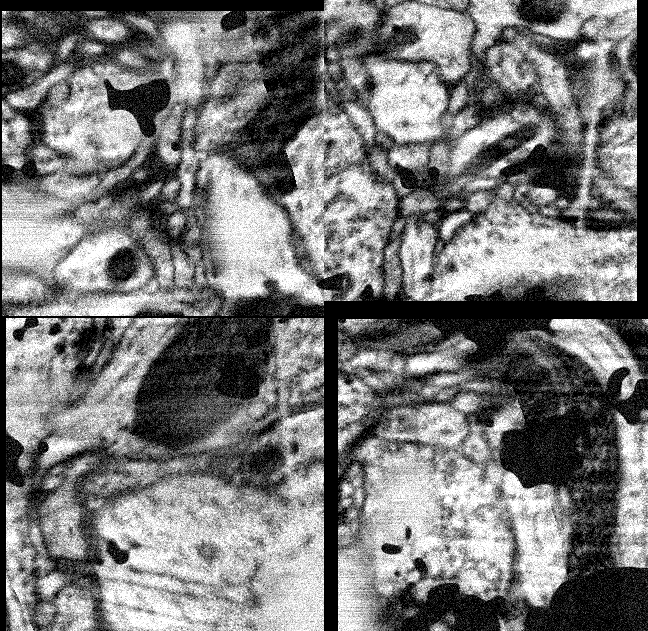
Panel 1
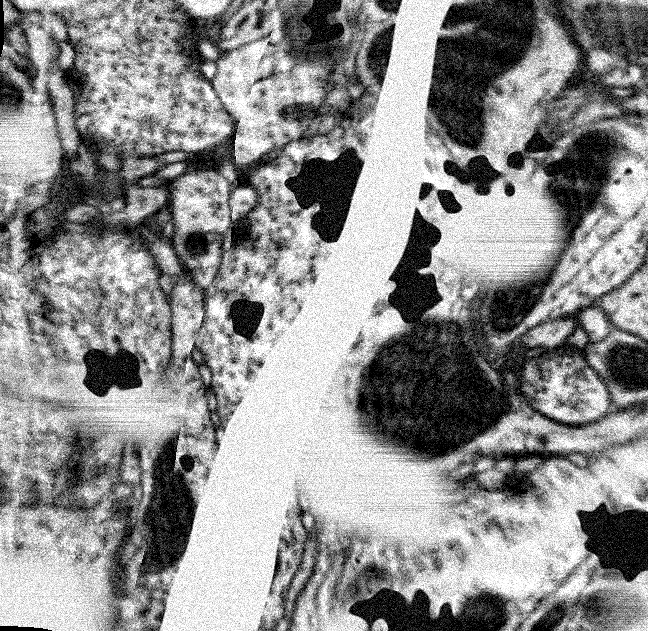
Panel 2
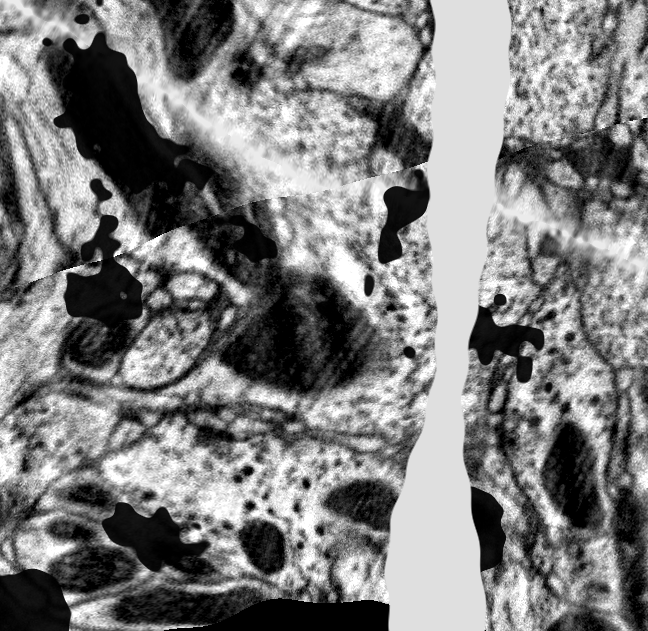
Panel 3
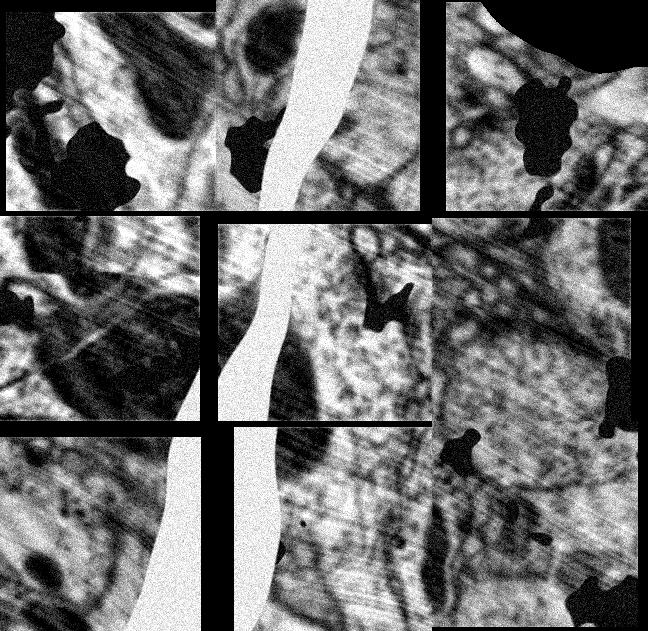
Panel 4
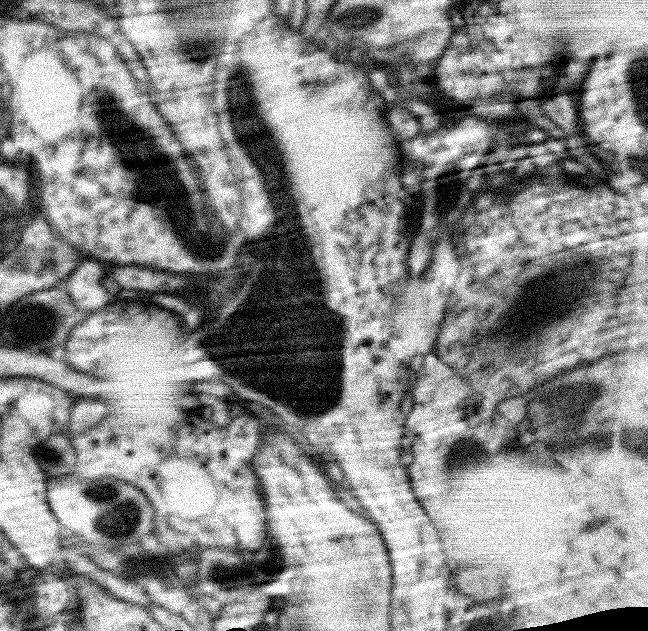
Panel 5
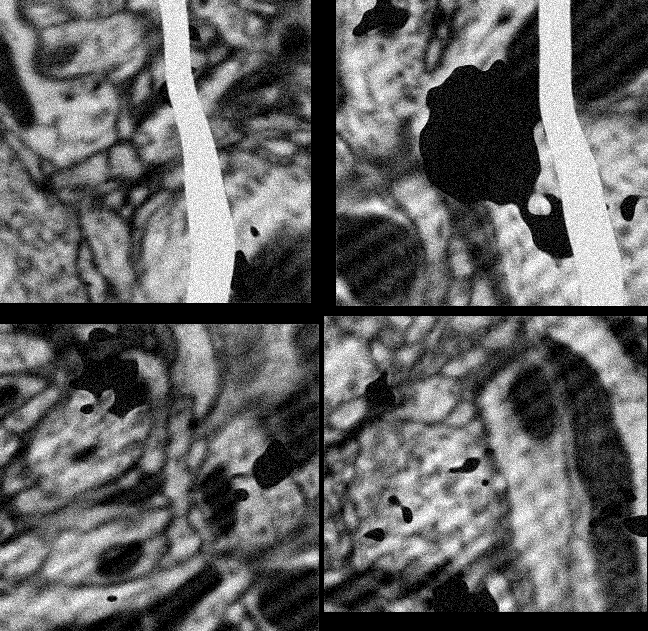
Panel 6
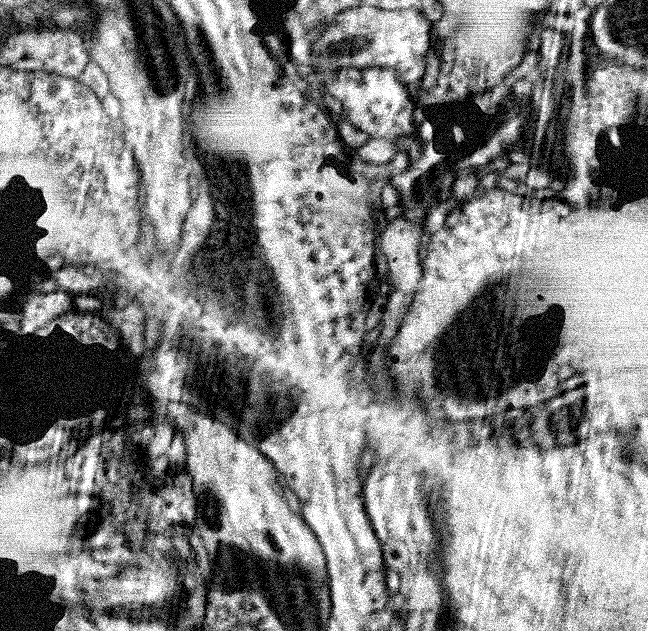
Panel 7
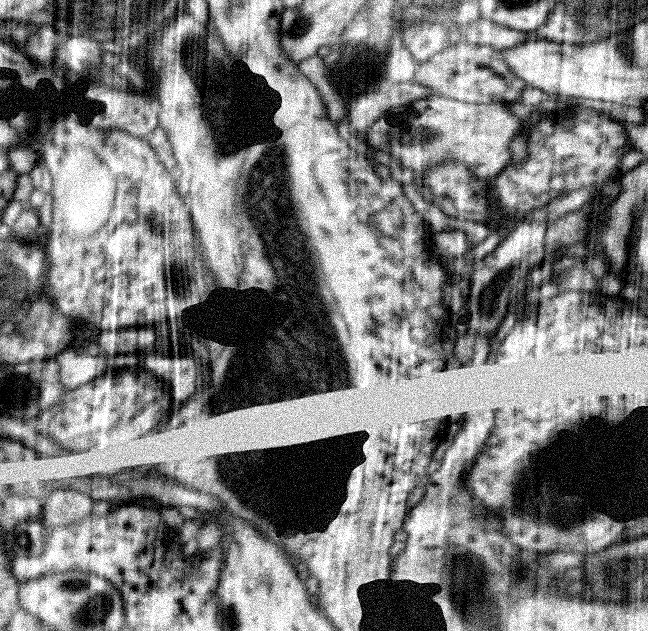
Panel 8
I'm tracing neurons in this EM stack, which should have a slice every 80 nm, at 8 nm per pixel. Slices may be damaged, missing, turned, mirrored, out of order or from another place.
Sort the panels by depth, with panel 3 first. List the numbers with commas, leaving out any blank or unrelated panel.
3, 2, 4, 5, 8, 7, 1, 6

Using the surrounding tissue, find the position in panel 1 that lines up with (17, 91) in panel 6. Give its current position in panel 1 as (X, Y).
(366, 67)

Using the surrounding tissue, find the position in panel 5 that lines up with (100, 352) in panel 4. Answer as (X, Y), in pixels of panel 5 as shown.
(242, 320)

